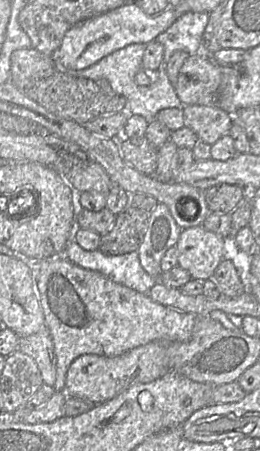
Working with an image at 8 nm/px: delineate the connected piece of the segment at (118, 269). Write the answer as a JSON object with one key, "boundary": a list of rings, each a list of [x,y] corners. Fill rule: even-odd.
{"boundary":[[[73,239],[68,243],[64,255],[72,263],[84,269],[96,271],[139,293],[148,294],[159,281],[144,270],[137,251],[125,255],[105,255],[99,249],[84,250]]]}

